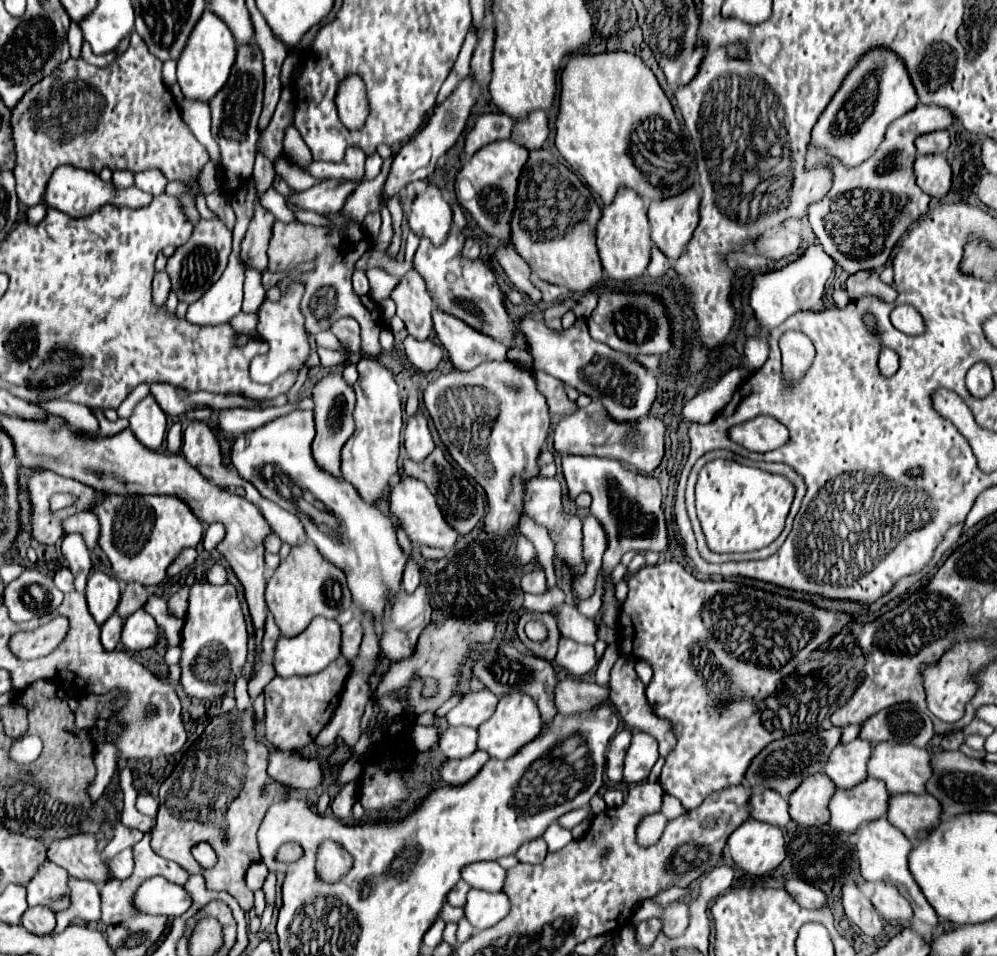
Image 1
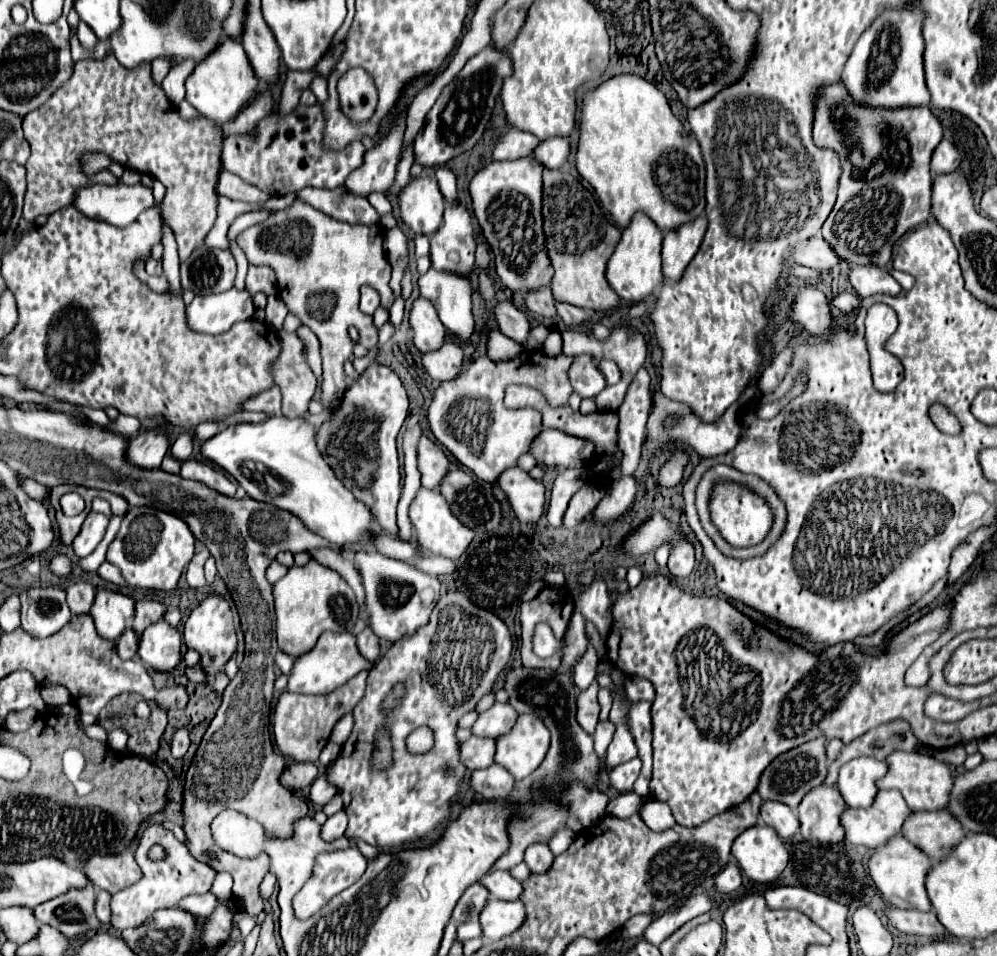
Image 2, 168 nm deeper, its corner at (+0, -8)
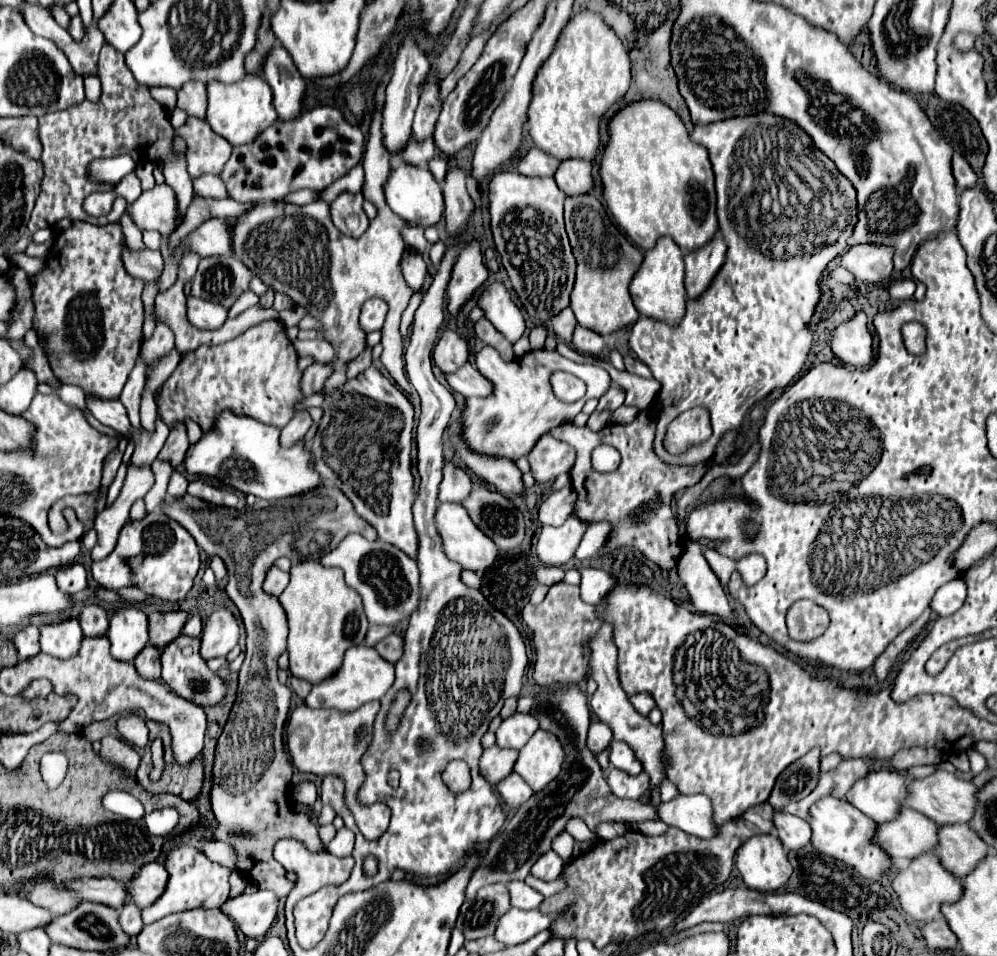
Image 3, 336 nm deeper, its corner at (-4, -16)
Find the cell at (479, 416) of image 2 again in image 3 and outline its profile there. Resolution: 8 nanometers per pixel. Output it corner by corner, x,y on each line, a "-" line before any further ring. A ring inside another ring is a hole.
484,346
476,354
476,362
482,376
490,380
494,392
486,398
464,400
464,410
460,412
462,436
466,436
466,444
470,444
474,452
486,452
488,456
506,456
512,462
528,456
542,434
550,432
558,424
572,422
586,400
600,398
610,386
610,376
604,368
598,368
596,364
576,364
550,350
532,350
522,358
504,362
494,348
-
556,370
570,372
584,380
584,384
588,386
586,396
572,404
560,402
550,388
550,374

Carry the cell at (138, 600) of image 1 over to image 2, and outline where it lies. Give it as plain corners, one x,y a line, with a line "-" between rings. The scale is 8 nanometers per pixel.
140,600
136,602
136,616
134,616
134,632
142,634
150,624
162,620
166,614
166,604
156,600

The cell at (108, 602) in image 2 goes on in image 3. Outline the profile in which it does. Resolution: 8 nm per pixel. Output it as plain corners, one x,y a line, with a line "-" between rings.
118,608
110,616
106,636
112,644
112,656
122,662
132,662
148,644
148,618
140,608

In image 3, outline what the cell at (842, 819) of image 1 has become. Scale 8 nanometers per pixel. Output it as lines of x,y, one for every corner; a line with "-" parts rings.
900,808
898,816
886,824
878,824
874,844
890,858
916,858
922,852
932,852
936,846
936,824
912,808

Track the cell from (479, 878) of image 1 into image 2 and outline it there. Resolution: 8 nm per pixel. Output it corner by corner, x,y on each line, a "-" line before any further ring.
502,870
490,872
482,878
482,884
490,890
492,896
500,900
518,900
522,894
522,882
512,878
510,872
502,872

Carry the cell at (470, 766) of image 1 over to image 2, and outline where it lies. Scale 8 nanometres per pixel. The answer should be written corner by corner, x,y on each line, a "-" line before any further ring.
492,764
484,770
474,770
470,780
470,786
488,800
506,798
514,790
514,784
514,776
500,764

